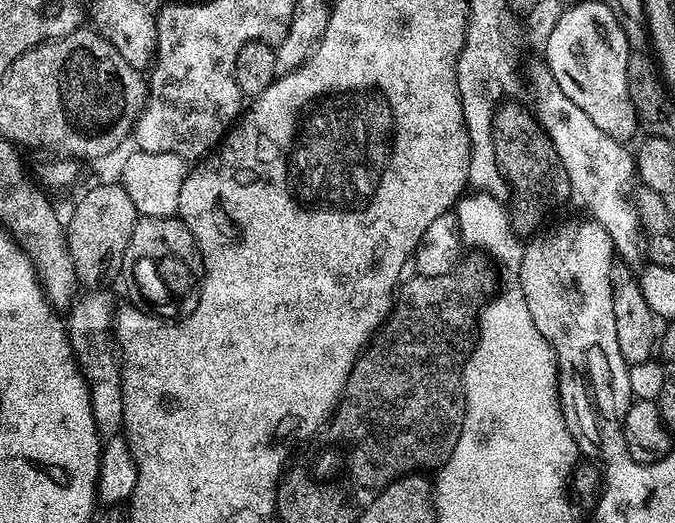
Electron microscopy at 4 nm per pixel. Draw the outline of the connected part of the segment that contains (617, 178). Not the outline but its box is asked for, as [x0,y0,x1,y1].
[528,66,646,266]

